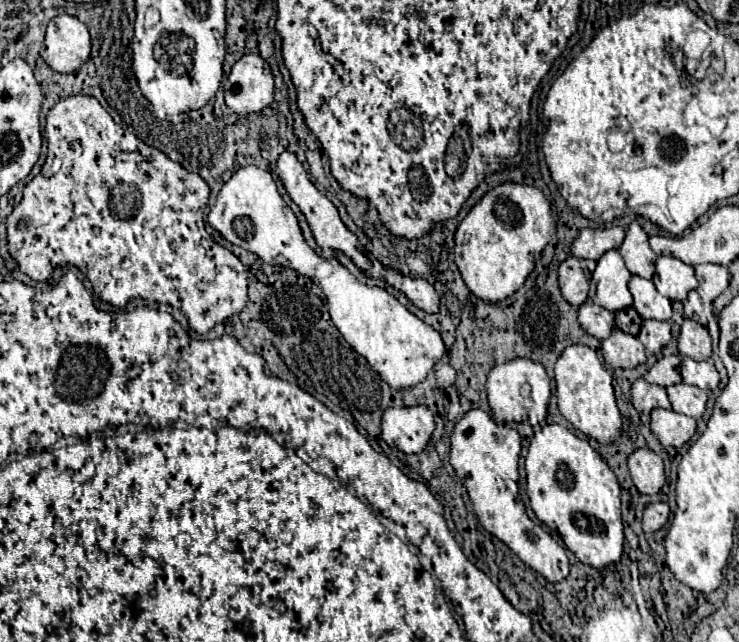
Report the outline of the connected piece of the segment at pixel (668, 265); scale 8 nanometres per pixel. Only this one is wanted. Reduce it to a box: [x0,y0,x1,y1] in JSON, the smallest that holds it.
[656,256,698,302]

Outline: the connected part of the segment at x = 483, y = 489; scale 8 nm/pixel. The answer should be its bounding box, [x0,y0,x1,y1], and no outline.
[450,408,568,582]

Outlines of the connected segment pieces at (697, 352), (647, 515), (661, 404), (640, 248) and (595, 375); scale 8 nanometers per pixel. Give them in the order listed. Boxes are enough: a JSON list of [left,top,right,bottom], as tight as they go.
[[678,318,712,360],[642,502,670,534],[632,378,670,414],[618,222,656,278],[554,344,622,444]]

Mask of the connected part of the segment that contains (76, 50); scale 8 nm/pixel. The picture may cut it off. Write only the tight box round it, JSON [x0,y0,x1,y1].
[42,14,90,72]

